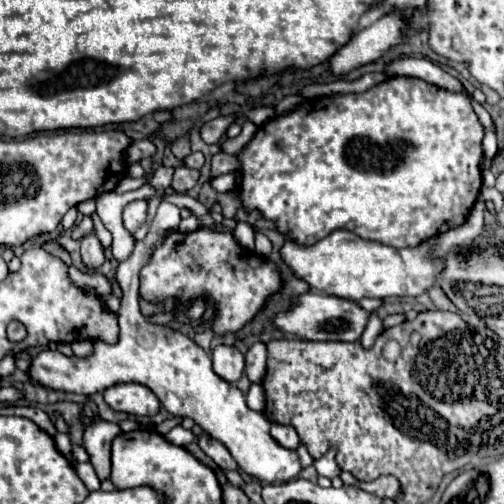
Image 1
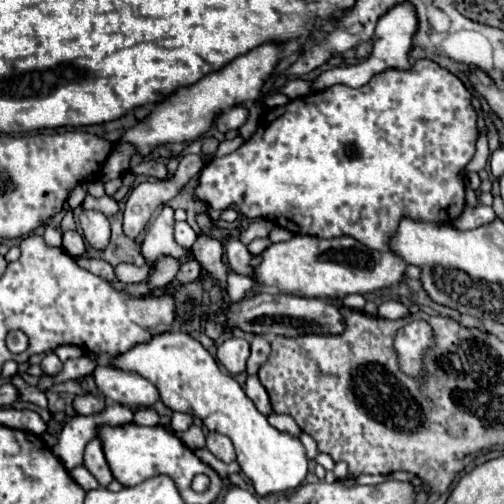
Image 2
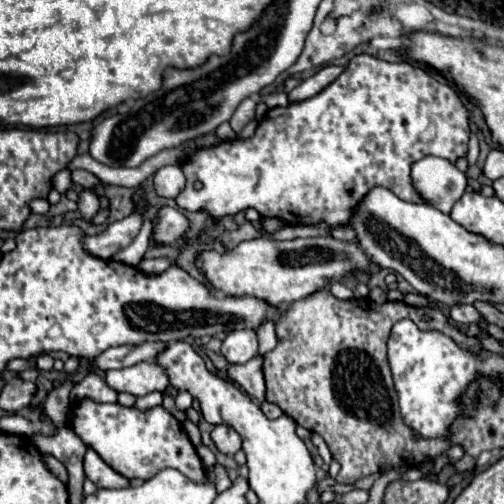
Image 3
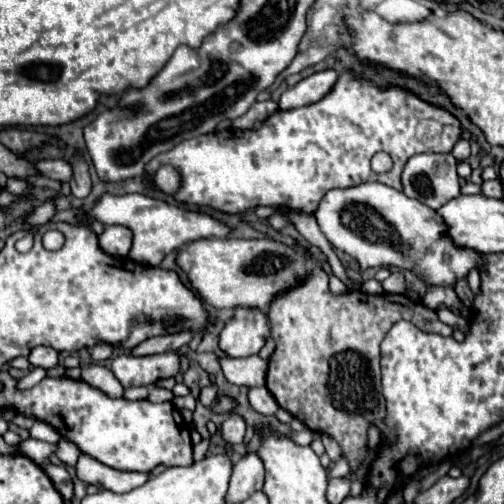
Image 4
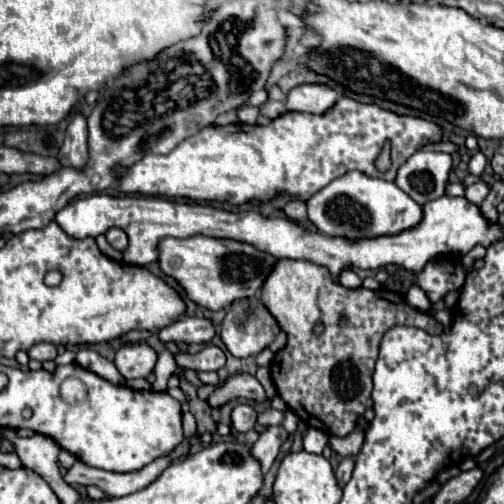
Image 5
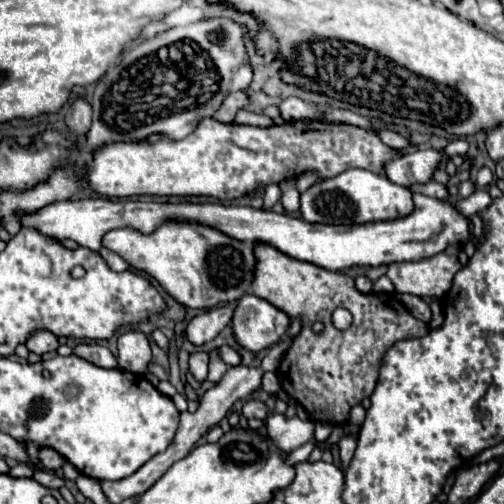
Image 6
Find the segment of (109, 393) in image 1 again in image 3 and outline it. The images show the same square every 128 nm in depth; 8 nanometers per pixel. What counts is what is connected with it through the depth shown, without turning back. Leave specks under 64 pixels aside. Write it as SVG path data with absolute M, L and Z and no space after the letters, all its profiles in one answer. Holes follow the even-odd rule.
M140 362L120 370L108 370L106 382L116 392L130 392L134 396L146 396L148 392L164 392L168 388L168 374L156 362Z

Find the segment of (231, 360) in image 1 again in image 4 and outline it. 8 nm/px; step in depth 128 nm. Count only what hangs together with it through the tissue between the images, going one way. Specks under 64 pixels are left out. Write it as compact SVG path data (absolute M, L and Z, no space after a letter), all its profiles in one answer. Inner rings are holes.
M236 308L220 332L220 348L232 358L246 358L258 354L270 334L264 312L258 308Z

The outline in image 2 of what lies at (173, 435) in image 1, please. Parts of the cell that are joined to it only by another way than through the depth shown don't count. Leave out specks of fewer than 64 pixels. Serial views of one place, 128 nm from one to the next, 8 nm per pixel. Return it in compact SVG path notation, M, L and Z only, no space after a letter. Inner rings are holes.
M196 425L190 426L190 428L183 434L176 433L176 436L178 436L184 444L190 446L188 448L191 450L195 450L196 448L204 448L206 445L206 438L203 434L202 428Z

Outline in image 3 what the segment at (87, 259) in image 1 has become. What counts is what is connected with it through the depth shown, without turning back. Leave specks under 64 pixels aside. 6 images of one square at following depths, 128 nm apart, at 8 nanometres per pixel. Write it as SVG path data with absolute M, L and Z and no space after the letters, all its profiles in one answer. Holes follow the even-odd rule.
M80 190L78 196L80 196L78 198L78 208L80 208L82 216L90 222L96 216L96 212L100 210L100 200L96 198L96 194L92 190Z

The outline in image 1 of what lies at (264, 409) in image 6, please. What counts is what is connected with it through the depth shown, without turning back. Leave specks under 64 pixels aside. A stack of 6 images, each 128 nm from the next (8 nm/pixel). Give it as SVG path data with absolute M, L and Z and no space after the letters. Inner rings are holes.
M202 434L202 436L198 438L198 444L200 444L200 448L202 448L222 470L236 470L236 468L238 468L238 464L234 462L232 454L228 452L228 448L226 448L222 442L214 440L214 438L208 436L208 434Z

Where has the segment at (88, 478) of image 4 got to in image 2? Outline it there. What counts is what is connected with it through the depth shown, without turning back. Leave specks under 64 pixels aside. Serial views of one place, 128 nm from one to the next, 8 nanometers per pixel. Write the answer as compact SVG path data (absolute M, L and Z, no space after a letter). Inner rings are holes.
M95 436L86 446L84 451L84 466L90 470L90 474L100 482L100 486L108 486L114 476L108 466L104 452L102 452L102 442Z

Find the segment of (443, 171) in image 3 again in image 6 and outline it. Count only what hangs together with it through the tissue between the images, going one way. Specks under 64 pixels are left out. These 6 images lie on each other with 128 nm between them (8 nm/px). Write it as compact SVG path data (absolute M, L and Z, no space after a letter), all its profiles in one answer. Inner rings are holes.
M422 150L422 152L414 152L414 154L400 156L396 160L390 160L384 166L384 172L390 182L408 188L416 182L428 182L438 164L440 164L440 152Z

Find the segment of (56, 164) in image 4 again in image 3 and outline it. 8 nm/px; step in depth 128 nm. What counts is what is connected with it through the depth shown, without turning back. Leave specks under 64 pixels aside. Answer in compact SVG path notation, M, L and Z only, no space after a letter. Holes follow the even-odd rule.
M72 170L70 176L72 176L72 182L78 184L78 186L82 186L82 188L94 188L100 182L94 174L90 174L86 170Z

